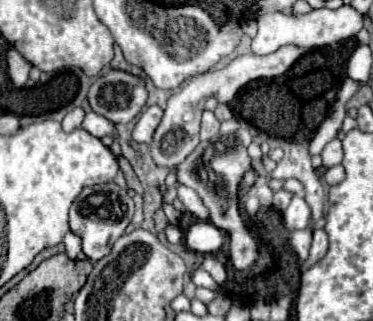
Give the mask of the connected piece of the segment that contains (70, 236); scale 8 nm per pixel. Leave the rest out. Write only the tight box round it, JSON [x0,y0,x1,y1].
[64,231,82,259]

